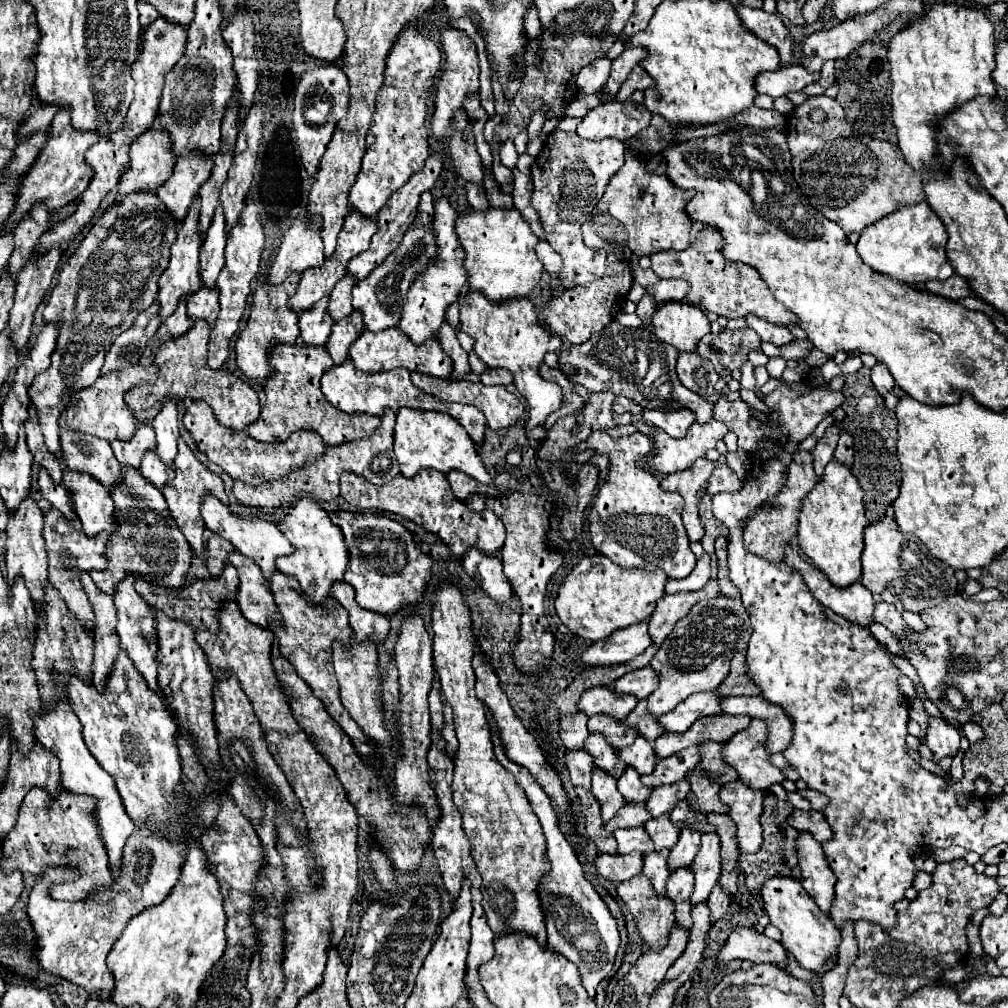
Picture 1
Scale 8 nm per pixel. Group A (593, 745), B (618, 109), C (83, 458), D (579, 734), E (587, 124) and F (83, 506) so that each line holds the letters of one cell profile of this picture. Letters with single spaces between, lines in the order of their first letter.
A
B E
C
D
F

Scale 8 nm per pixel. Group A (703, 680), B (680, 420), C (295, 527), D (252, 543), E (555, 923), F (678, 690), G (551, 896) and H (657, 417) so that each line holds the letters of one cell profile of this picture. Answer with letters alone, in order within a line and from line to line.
A F
B H
C
D
E G

